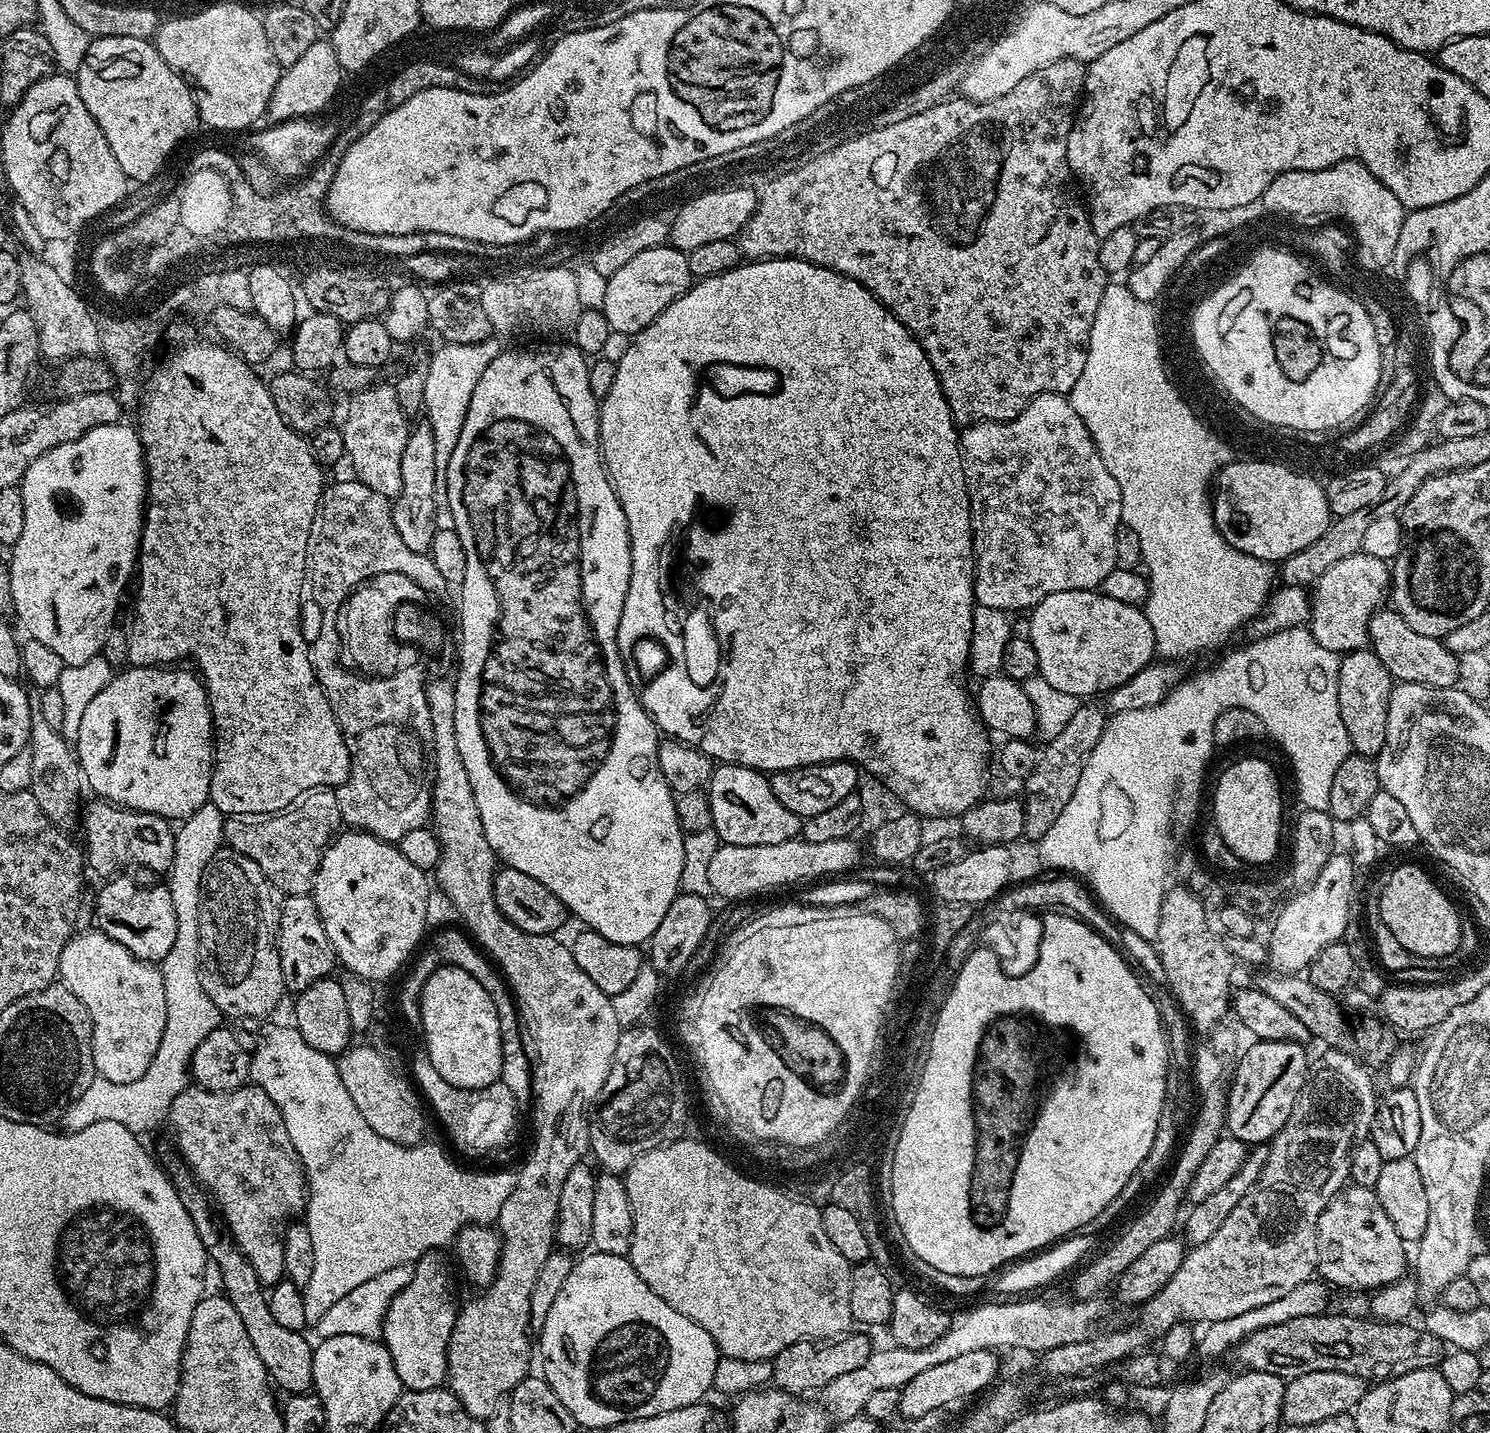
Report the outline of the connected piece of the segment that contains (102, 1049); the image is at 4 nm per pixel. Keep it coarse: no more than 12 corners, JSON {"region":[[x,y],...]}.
{"region":[[105,932],[62,950],[97,1073],[134,1082],[166,1030],[166,986]]}

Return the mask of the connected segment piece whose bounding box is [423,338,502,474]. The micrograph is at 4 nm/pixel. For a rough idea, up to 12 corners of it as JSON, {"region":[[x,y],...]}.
{"region":[[445,343],[426,364],[423,411],[447,473],[470,398],[502,351]]}

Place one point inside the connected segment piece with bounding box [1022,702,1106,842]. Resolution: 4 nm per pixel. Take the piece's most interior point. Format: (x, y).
(1061, 762)

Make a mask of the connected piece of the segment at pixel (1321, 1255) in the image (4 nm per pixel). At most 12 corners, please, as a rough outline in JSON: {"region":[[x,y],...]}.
{"region":[[1345,1186],[1318,1218],[1319,1279],[1377,1290],[1406,1241],[1375,1191]]}

